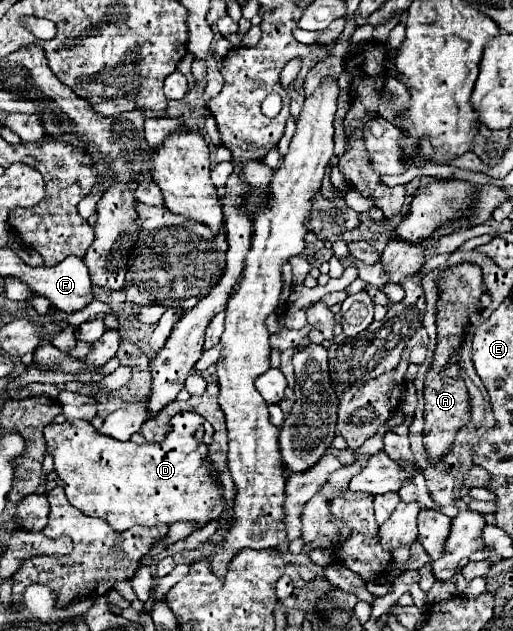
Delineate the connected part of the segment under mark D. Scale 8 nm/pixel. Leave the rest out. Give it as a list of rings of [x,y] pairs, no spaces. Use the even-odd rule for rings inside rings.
[[[183,411],[183,413],[177,413],[171,421],[169,421],[169,433],[165,435],[165,439],[161,443],[143,443],[143,445],[137,445],[133,441],[117,441],[109,435],[103,435],[99,433],[89,421],[65,421],[65,423],[49,423],[43,431],[45,435],[45,441],[47,441],[47,451],[49,455],[53,457],[53,463],[55,463],[55,473],[59,475],[59,479],[65,483],[65,495],[69,499],[69,503],[77,509],[81,509],[81,513],[89,515],[89,517],[99,517],[103,521],[107,521],[111,527],[115,527],[115,531],[127,531],[129,527],[133,525],[159,525],[159,523],[165,523],[165,525],[171,525],[175,521],[197,521],[199,525],[205,525],[209,523],[211,519],[217,519],[223,511],[223,503],[219,501],[221,499],[221,491],[219,491],[219,485],[217,481],[211,477],[211,469],[209,465],[203,461],[205,455],[207,455],[207,445],[203,441],[197,441],[195,439],[195,427],[201,427],[205,423],[205,419],[199,415],[199,413],[193,413],[193,411]]]

